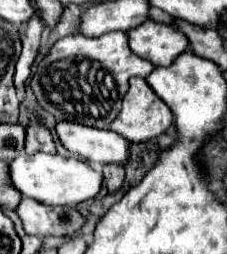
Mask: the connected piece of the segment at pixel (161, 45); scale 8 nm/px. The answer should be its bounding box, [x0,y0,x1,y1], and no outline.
[129,20,189,66]

